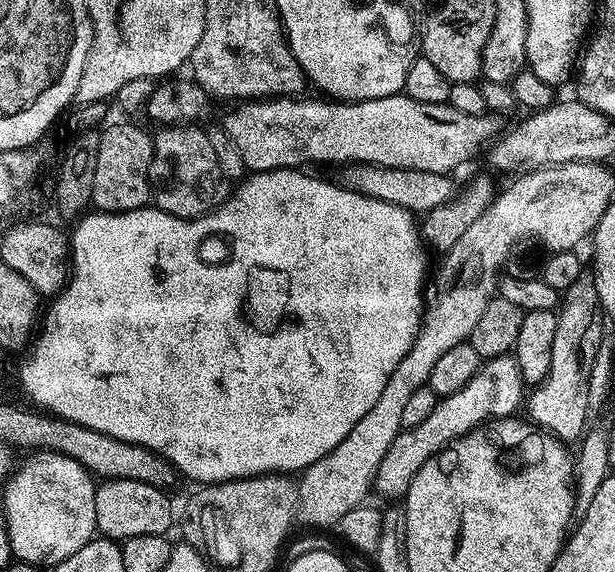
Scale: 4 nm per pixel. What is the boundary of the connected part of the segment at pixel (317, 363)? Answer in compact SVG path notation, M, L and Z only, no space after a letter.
M298 168L263 170L251 173L240 186L242 187L240 190L236 191L230 199L227 197L221 205L203 218L177 218L150 204L143 206L141 210L129 210L119 214L90 212L79 217L76 222L78 227L75 228L74 235L71 233L68 238L68 277L62 289L51 301L55 302L51 304L50 311L47 314L45 311L44 317L41 319L40 333L32 342L34 351L31 352L30 358L26 358L22 362L22 390L38 405L35 407L49 412L53 417L62 418L65 422L75 422L84 428L104 432L116 440L140 444L168 459L183 479L191 478L192 481L198 482L197 484L231 482L233 478L255 478L257 474L294 472L290 470L301 472L312 464L316 464L316 460L328 456L328 452L332 452L332 448L336 448L336 444L340 444L340 440L344 440L344 436L348 436L348 432L352 432L352 428L356 428L356 424L360 424L360 420L364 420L366 413L376 404L380 392L384 392L384 388L388 385L388 376L392 376L392 372L396 372L396 364L400 364L400 360L404 360L404 356L408 356L408 352L418 335L418 326L422 322L424 305L424 278L422 282L422 276L424 268L418 252L420 230L416 225L415 215L411 214L410 211L400 208L396 204L388 204L384 200L369 198L366 194L359 193L355 189L345 188L343 185L340 185L341 187L333 186L332 183L325 182L322 178L313 178L310 174L302 173L306 172Z

